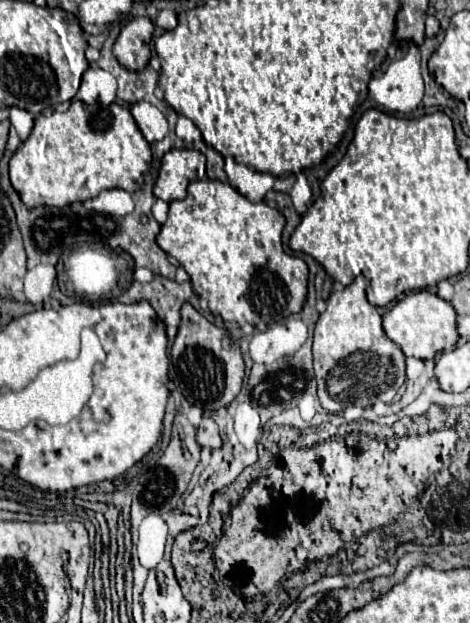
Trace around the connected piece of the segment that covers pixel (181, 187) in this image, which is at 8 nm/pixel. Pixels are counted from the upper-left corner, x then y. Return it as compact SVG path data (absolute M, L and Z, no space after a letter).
M169 150L163 156L163 164L153 186L153 194L159 200L173 202L187 196L189 182L197 180L199 166L203 168L205 156L197 150Z

